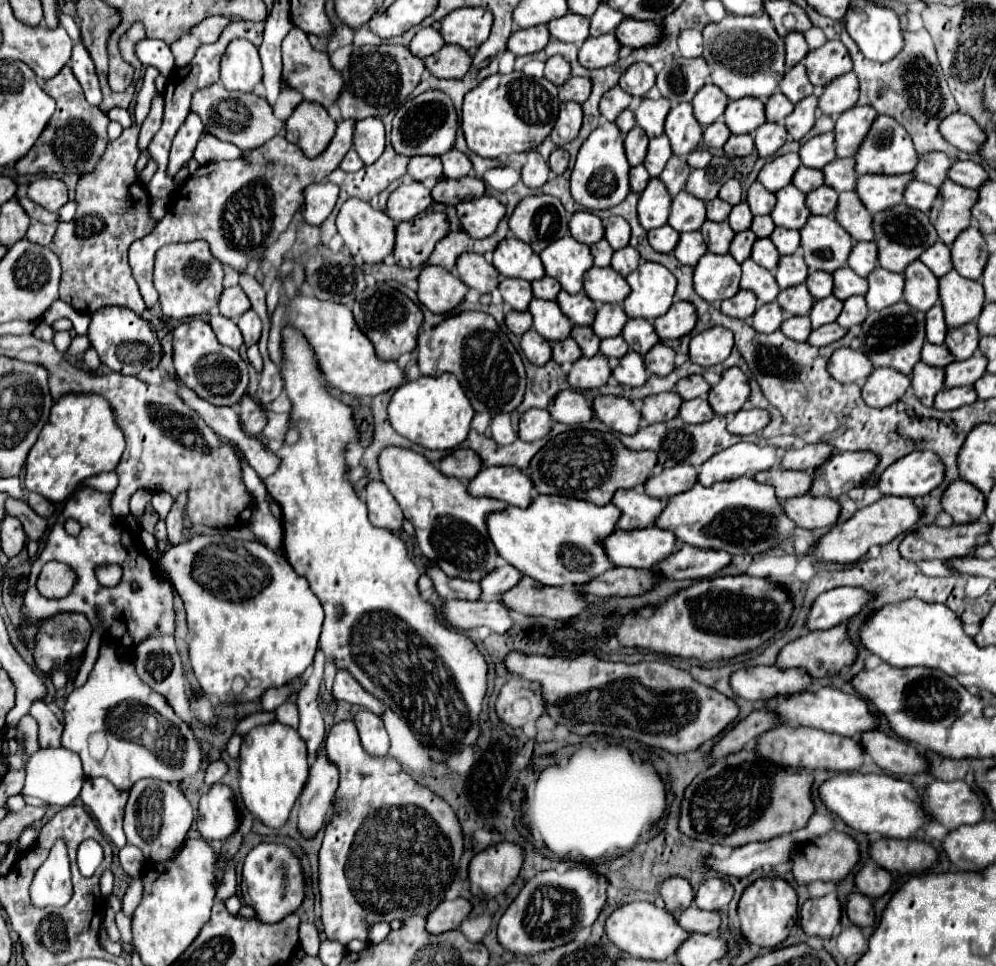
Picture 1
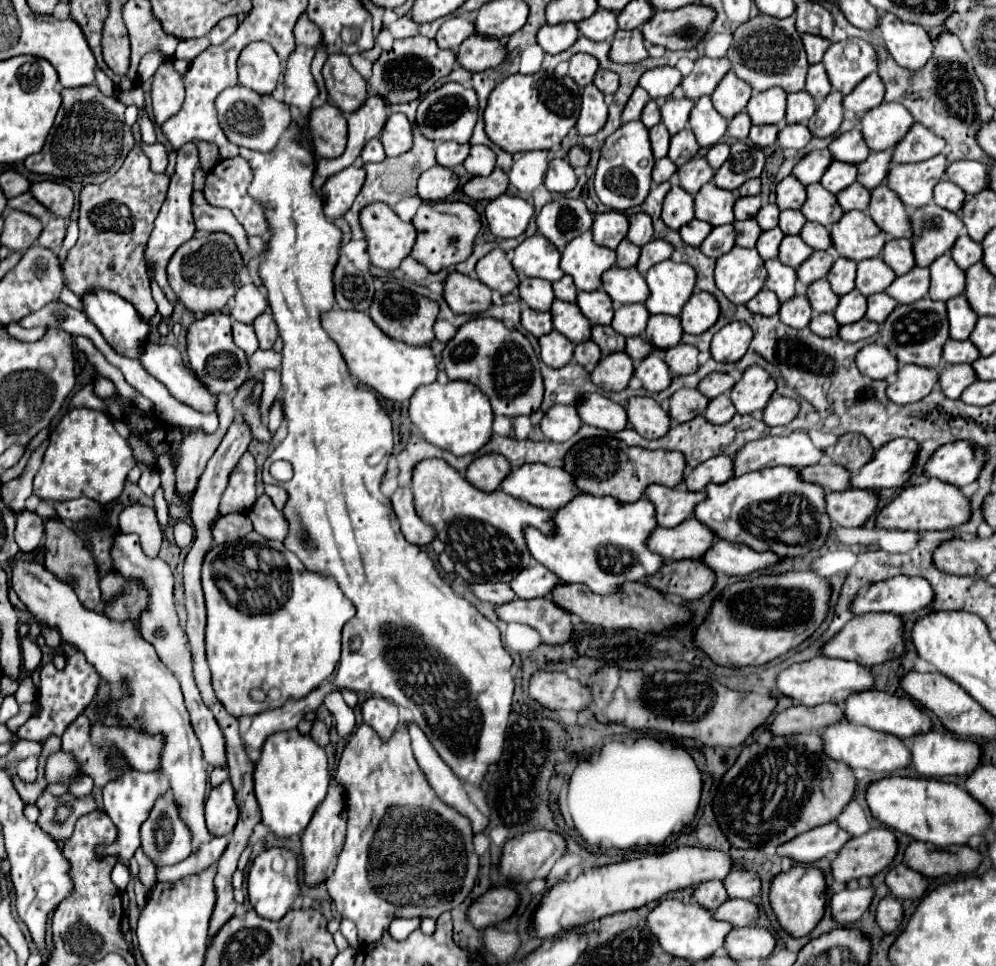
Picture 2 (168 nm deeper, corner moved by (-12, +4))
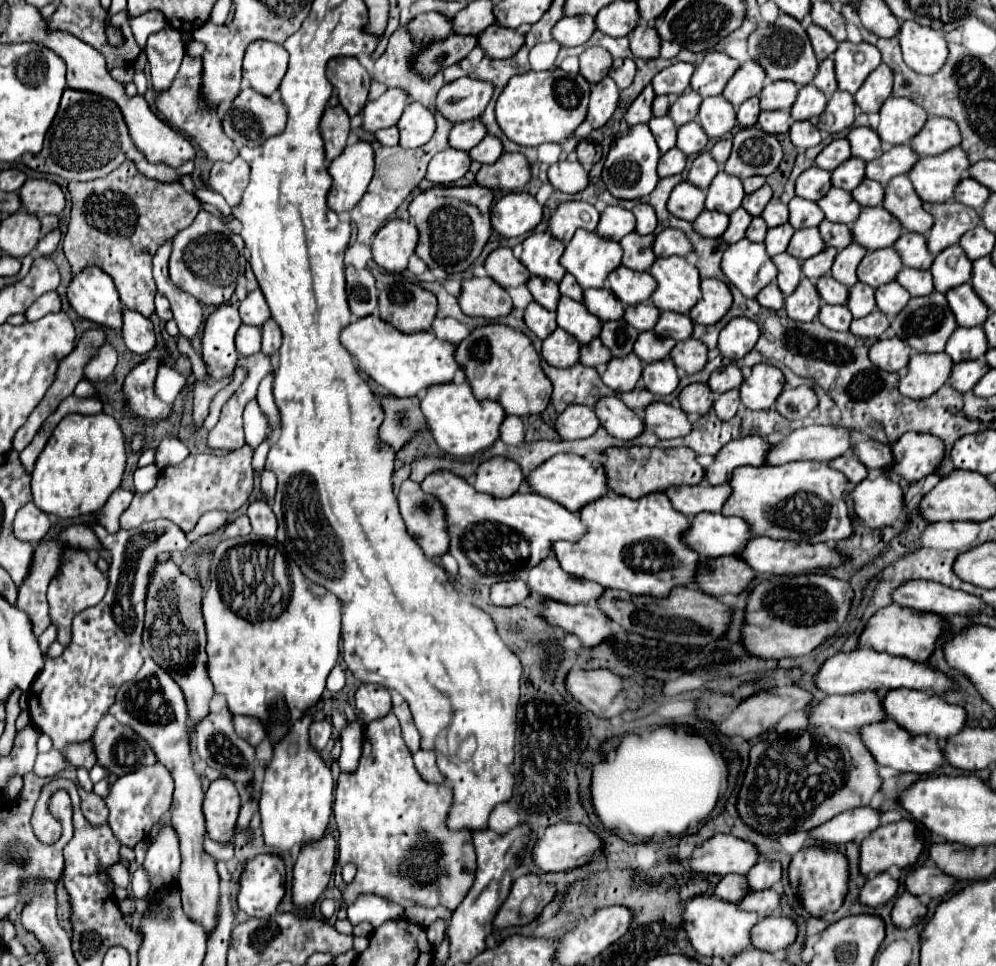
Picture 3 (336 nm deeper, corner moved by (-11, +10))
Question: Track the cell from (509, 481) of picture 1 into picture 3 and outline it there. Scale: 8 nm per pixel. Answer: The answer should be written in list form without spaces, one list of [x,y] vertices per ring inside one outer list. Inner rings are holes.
[[[559,453],[545,463],[537,465],[529,475],[527,475],[527,485],[533,493],[553,499],[565,509],[579,513],[579,509],[603,495],[607,495],[607,485],[605,485],[605,471],[599,461],[587,461],[579,455],[567,455]]]

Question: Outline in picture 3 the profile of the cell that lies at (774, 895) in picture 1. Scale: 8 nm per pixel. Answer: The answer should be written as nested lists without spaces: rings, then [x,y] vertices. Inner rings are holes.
[[[823,847],[801,849],[799,853],[793,855],[787,873],[789,873],[789,885],[797,887],[799,897],[803,901],[803,909],[811,917],[825,917],[841,907],[847,893],[847,859],[835,849],[823,849]]]

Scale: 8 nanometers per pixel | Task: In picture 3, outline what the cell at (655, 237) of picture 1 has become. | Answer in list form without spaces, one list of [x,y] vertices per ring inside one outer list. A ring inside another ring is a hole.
[[[705,209],[699,215],[699,219],[693,221],[693,229],[703,237],[719,237],[727,229],[727,223],[729,223],[729,215]]]

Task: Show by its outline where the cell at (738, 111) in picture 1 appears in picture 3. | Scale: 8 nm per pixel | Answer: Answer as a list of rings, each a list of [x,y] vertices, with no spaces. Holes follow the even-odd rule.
[[[767,83],[759,93],[761,111],[789,111],[791,103],[795,101],[795,83]]]

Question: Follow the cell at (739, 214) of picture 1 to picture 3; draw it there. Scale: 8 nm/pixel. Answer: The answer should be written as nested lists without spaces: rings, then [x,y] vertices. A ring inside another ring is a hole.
[[[769,201],[765,211],[761,213],[761,217],[765,219],[767,227],[775,227],[775,225],[781,225],[781,223],[787,223],[789,219],[789,211],[787,211],[787,205],[779,203],[779,201]]]

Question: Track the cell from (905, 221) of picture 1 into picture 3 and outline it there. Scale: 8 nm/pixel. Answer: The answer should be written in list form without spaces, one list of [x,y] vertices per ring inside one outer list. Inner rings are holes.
[[[957,201],[925,203],[925,209],[935,217],[933,227],[925,235],[931,255],[941,253],[949,245],[955,245],[965,231],[979,225],[979,215]]]

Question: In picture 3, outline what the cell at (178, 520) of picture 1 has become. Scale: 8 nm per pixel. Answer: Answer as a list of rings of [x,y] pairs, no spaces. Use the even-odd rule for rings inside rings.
[[[209,379],[209,385],[207,387],[197,383],[197,389],[194,389],[193,397],[193,408],[195,408],[195,411],[193,411],[193,423],[195,431],[197,430],[197,426],[202,427],[205,413],[207,413],[205,409],[209,408],[213,397],[219,392],[219,387],[225,387],[227,383],[229,383],[229,379],[225,379],[223,383]]]

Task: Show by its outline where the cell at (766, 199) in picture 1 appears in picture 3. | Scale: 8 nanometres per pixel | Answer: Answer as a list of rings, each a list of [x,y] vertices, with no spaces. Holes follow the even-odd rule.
[[[819,167],[805,169],[795,181],[795,195],[809,199],[809,201],[819,201],[823,197],[823,193],[831,187],[829,177],[831,177],[831,173],[819,169]]]

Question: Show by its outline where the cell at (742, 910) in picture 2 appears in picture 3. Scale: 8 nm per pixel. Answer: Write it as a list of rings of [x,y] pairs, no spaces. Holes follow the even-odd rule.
[[[773,889],[765,891],[749,891],[739,903],[739,909],[743,911],[755,911],[759,917],[769,917],[779,909],[779,893]]]

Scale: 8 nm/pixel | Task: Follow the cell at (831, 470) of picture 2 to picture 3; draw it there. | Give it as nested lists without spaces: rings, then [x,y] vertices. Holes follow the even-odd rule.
[[[841,455],[841,457],[837,457],[837,459],[831,459],[831,461],[829,461],[829,467],[841,471],[851,485],[861,483],[861,481],[867,477],[867,467],[865,467],[859,459],[855,459],[855,457],[851,457],[851,455]]]

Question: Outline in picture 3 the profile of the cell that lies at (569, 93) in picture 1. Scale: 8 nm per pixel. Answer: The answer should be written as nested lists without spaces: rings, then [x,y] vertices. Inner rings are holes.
[[[613,59],[613,65],[609,69],[609,77],[617,83],[619,89],[629,87],[633,77],[635,77],[635,63],[633,63],[633,59]]]

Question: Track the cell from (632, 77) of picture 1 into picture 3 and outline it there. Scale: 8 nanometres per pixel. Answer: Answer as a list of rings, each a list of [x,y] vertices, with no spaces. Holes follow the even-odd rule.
[[[675,63],[663,71],[659,71],[651,85],[655,89],[655,95],[681,95],[685,91],[685,87],[689,85],[689,79],[693,75],[695,67],[691,63]]]

